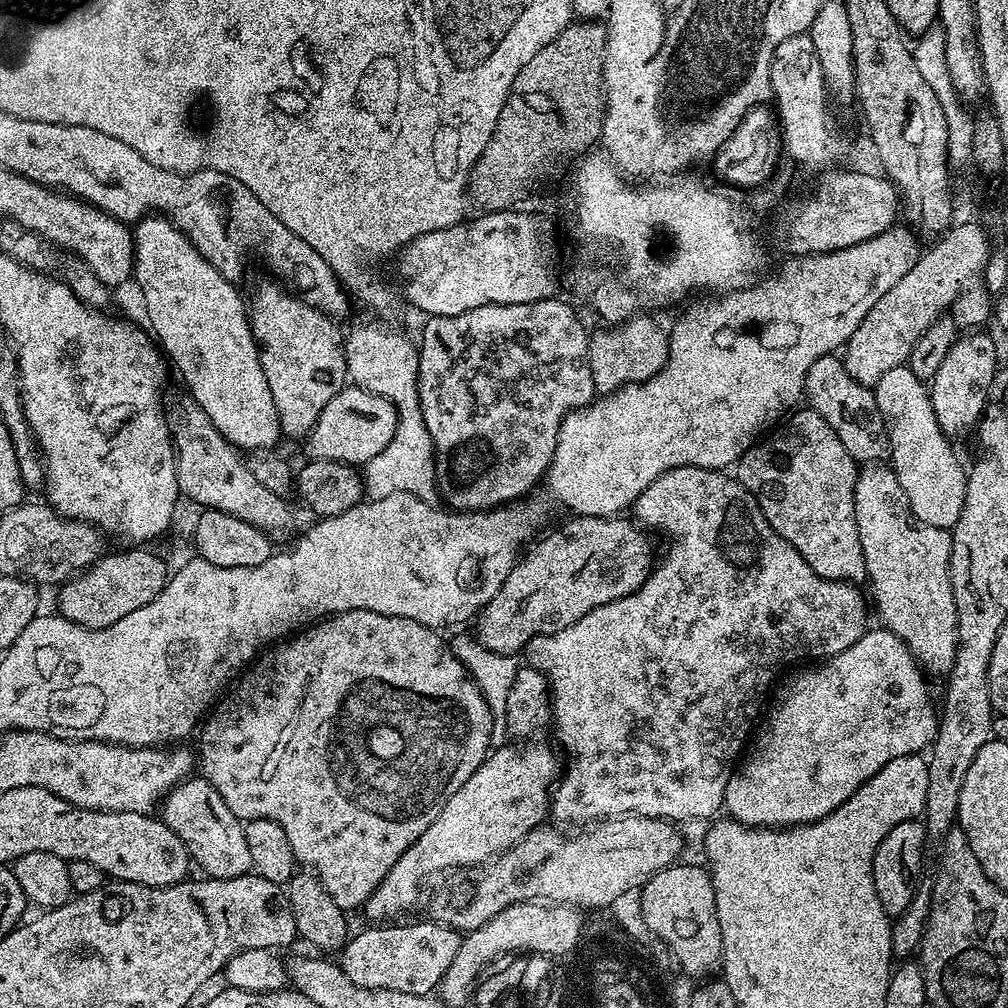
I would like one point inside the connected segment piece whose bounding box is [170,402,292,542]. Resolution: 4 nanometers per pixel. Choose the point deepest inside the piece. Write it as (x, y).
(209, 470)

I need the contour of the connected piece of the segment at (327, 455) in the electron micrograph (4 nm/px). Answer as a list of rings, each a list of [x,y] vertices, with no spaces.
[[[345,386],[341,392],[334,394],[334,398],[330,398],[330,402],[326,402],[326,410],[322,410],[318,422],[306,438],[308,452],[312,455],[309,457],[320,462],[363,466],[390,446],[395,429],[396,411],[390,401],[370,390]]]

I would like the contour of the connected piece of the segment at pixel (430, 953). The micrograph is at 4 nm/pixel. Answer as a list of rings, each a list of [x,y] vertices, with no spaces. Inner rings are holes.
[[[424,920],[421,924],[400,924],[404,922],[396,922],[391,926],[368,926],[372,928],[364,928],[360,933],[353,935],[348,943],[340,949],[338,953],[338,963],[340,969],[346,974],[346,978],[350,978],[350,982],[354,982],[354,986],[362,986],[370,990],[402,990],[402,994],[418,994],[419,996],[427,996],[435,993],[440,987],[442,978],[446,974],[446,970],[450,970],[450,962],[454,962],[454,958],[458,955],[458,946],[460,945],[462,936],[457,929],[443,923],[431,924],[430,921]]]

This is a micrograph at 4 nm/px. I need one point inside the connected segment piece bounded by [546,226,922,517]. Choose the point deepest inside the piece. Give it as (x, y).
(735, 364)

